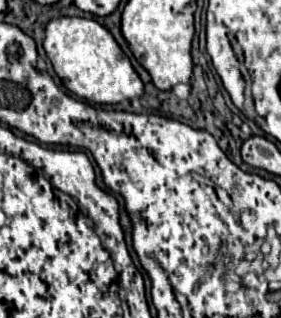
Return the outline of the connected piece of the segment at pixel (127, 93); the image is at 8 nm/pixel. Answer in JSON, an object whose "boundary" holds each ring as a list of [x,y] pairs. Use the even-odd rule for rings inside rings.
{"boundary":[[[58,17],[46,27],[44,49],[52,61],[52,67],[64,87],[98,105],[116,105],[122,101],[132,101],[144,93],[144,83],[134,71],[128,55],[116,43],[114,35],[102,27],[96,19],[84,17]]]}

